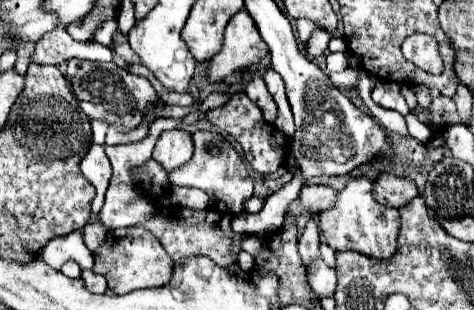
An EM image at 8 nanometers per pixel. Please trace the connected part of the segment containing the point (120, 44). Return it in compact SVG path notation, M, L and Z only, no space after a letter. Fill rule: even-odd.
M117 29L115 35L113 35L113 51L115 51L115 53L117 53L125 63L141 63L139 57L137 57L137 53L129 47L127 35L121 33L119 29Z

